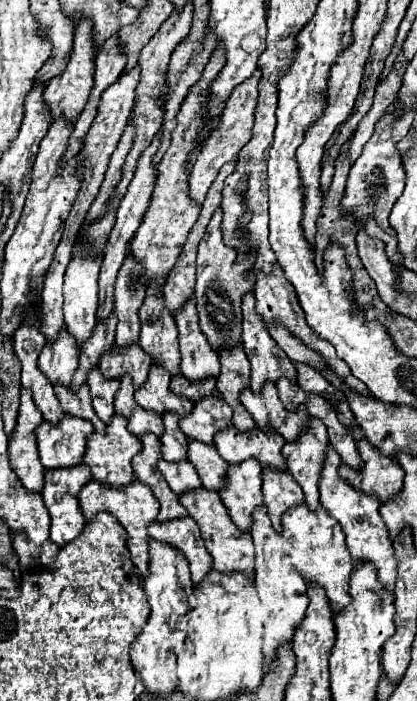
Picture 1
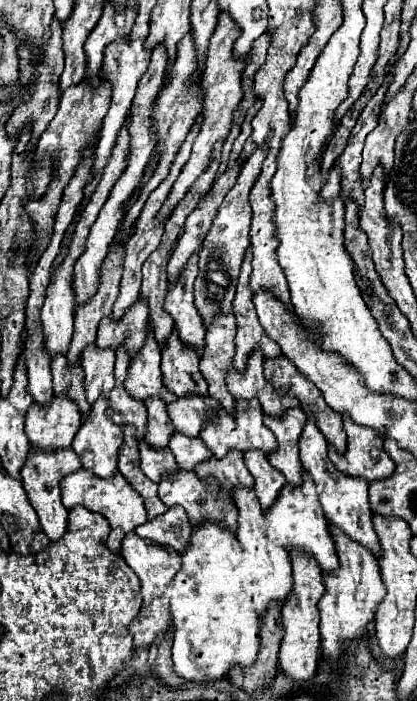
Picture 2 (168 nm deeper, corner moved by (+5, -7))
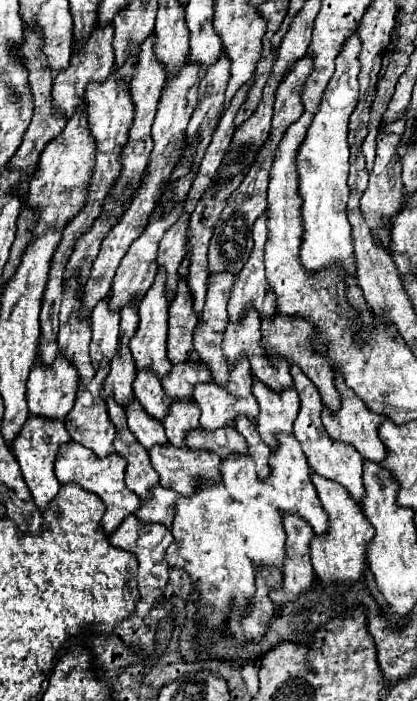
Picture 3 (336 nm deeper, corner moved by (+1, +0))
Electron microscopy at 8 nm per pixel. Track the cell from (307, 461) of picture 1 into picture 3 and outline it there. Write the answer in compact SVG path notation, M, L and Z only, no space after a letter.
M257 379L253 381L253 395L261 409L257 419L257 431L261 439L271 447L271 451L275 451L279 443L277 433L293 433L293 423L301 407L299 395L295 389L271 391Z

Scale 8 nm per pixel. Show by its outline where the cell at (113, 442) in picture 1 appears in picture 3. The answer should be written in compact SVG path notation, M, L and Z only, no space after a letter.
M109 365L99 367L93 381L85 385L85 389L93 395L93 405L83 407L75 403L71 409L65 427L71 435L71 439L87 449L91 449L99 459L111 455L113 451L113 439L115 439L115 427L107 413L107 403L101 397L101 385L105 383L109 375Z

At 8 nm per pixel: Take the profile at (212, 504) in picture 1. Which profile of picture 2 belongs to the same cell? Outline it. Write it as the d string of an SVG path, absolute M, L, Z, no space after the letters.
M177 470L175 474L165 474L159 482L159 498L167 506L183 506L189 516L189 522L193 526L199 526L203 520L211 518L233 532L237 530L237 508L231 502L231 498L227 494L223 494L213 480L209 480L209 478L201 480L191 470Z

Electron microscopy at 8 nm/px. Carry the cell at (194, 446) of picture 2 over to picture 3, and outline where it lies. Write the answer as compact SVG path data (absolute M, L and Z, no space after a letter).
M195 401L189 403L173 403L169 415L163 421L163 427L167 431L167 439L175 447L185 445L185 437L189 431L199 427L199 407Z

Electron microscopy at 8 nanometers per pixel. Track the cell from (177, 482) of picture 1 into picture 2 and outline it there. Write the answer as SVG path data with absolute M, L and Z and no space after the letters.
M139 440L139 466L145 472L145 476L153 482L161 480L161 474L179 470L173 454L169 448L159 450L149 446L145 440Z

